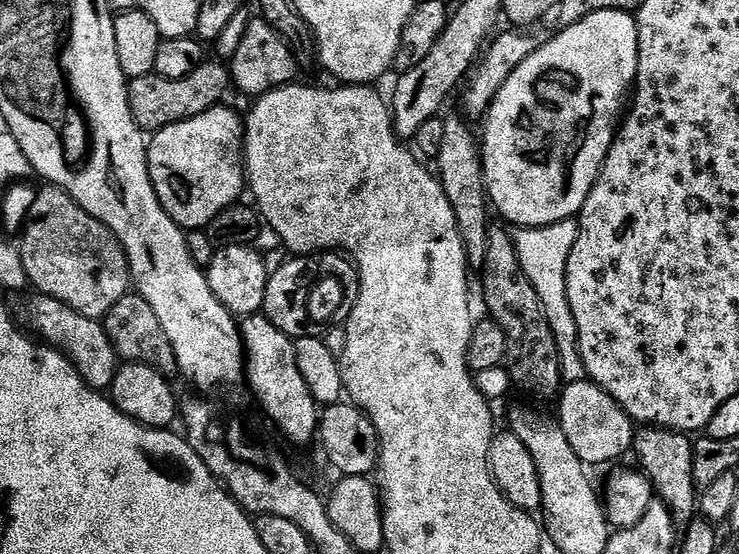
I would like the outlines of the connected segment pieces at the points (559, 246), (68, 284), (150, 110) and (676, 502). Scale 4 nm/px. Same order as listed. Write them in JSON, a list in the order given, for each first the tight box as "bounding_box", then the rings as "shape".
[{"bounding_box":[514,219,586,382],"shape":[[[575,219],[563,220],[561,224],[551,224],[545,228],[517,227],[514,232],[516,253],[520,259],[520,265],[526,278],[530,278],[530,282],[538,294],[540,307],[543,308],[544,317],[548,319],[548,325],[556,339],[561,377],[568,382],[583,380],[586,376],[584,363],[580,357],[580,346],[576,339],[576,323],[570,310],[564,278],[570,250],[579,234],[580,225]]]},{"bounding_box":[19,186,129,320],"shape":[[[44,186],[37,191],[19,240],[28,283],[39,295],[58,298],[91,320],[100,320],[118,298],[129,295],[128,259],[118,238],[62,189]]]},{"bounding_box":[128,59,230,130],"shape":[[[205,59],[203,64],[198,65],[181,80],[162,78],[155,74],[129,79],[128,101],[136,125],[142,130],[165,128],[174,122],[189,120],[206,110],[217,107],[223,101],[220,99],[223,98],[224,91],[230,88],[230,68],[227,63],[216,60]]]},{"bounding_box":[632,425,698,528],"shape":[[[645,425],[635,431],[632,452],[640,457],[641,471],[652,484],[657,499],[670,510],[672,521],[678,528],[687,527],[695,519],[698,508],[698,490],[693,482],[691,439],[681,432]]]}]

